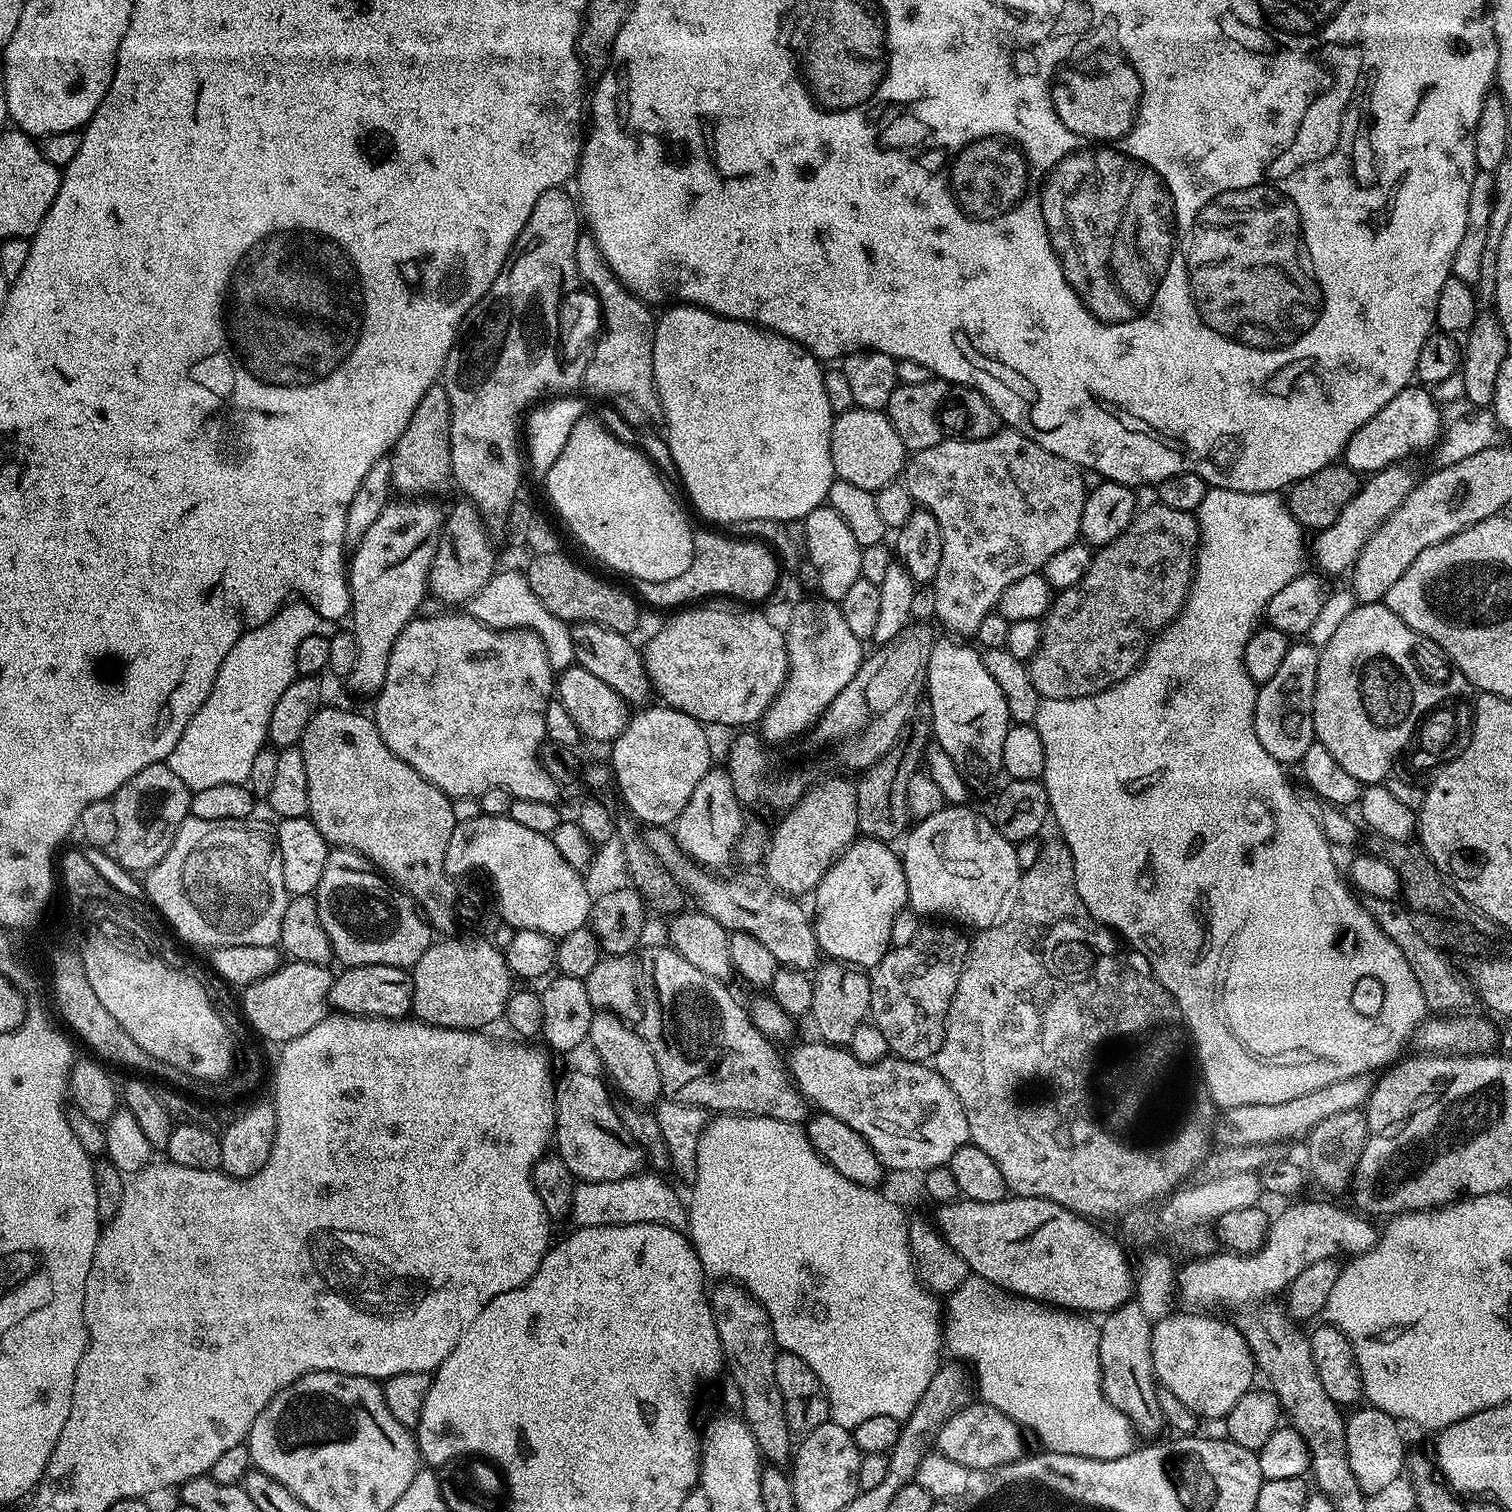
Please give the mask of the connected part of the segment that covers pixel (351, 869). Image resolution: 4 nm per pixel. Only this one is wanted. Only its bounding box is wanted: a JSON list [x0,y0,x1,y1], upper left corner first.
[314,848,434,970]

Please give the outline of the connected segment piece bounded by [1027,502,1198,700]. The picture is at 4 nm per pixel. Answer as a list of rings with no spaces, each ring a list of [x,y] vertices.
[[[1152,502],[1149,508],[1141,507],[1137,511],[1126,530],[1122,530],[1114,542],[1095,549],[1085,576],[1068,589],[1057,591],[1042,617],[1040,645],[1031,660],[1027,661],[1030,682],[1034,682],[1034,690],[1038,690],[1041,698],[1086,698],[1129,676],[1144,661],[1154,634],[1175,619],[1188,597],[1197,547],[1195,515]]]

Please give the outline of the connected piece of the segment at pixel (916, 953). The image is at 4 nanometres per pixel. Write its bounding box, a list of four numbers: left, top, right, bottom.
[870,922,970,1064]

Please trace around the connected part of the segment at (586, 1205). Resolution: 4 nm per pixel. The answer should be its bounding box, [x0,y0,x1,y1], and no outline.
[571,1174,688,1229]

